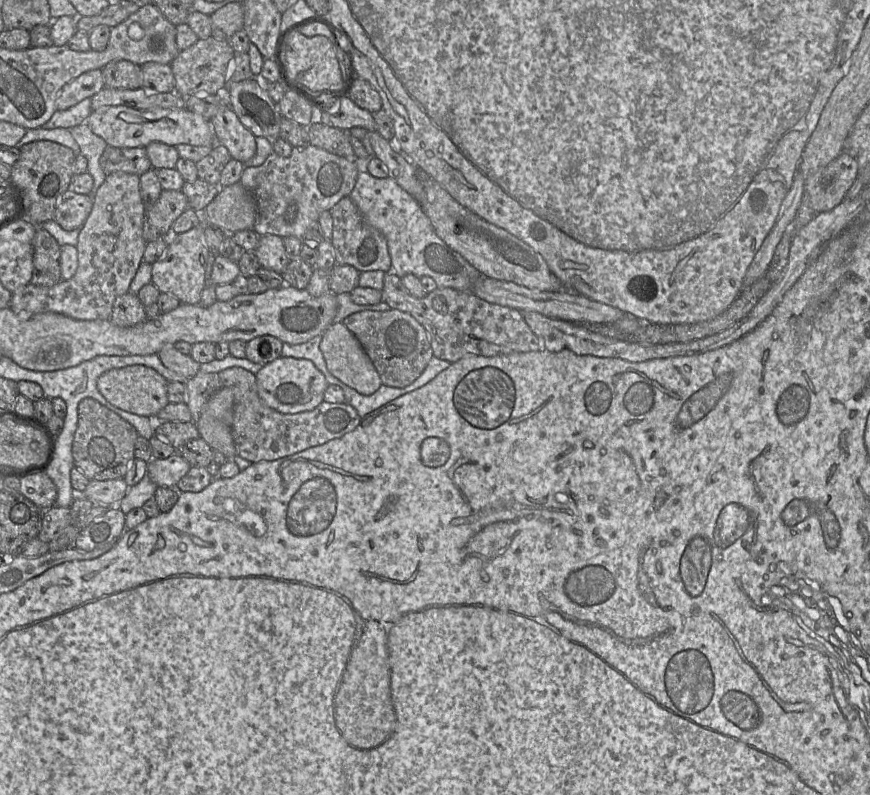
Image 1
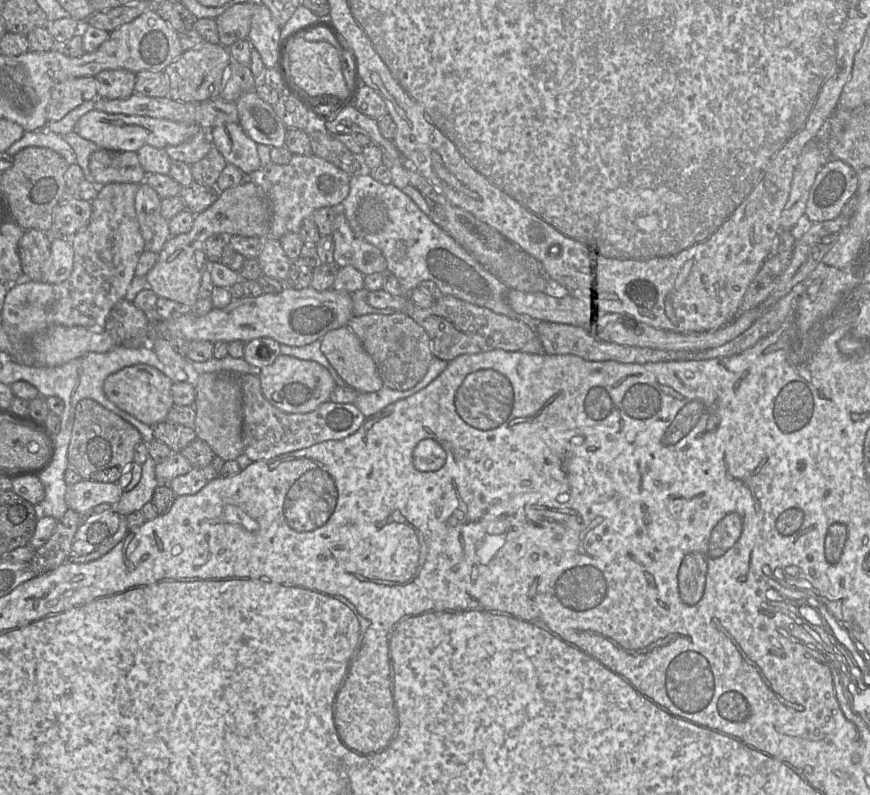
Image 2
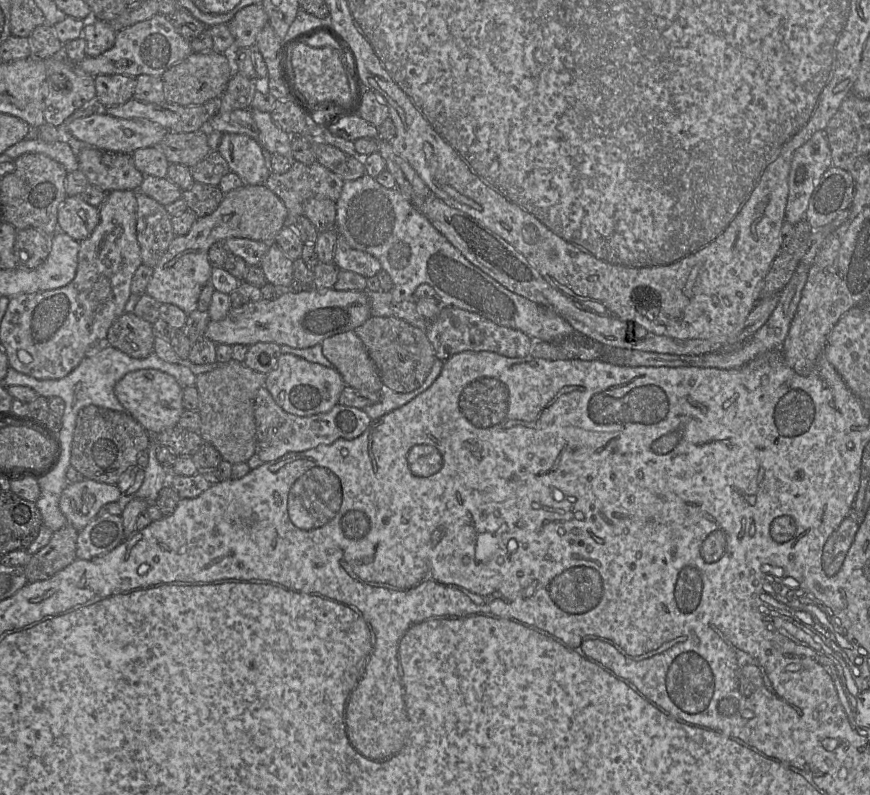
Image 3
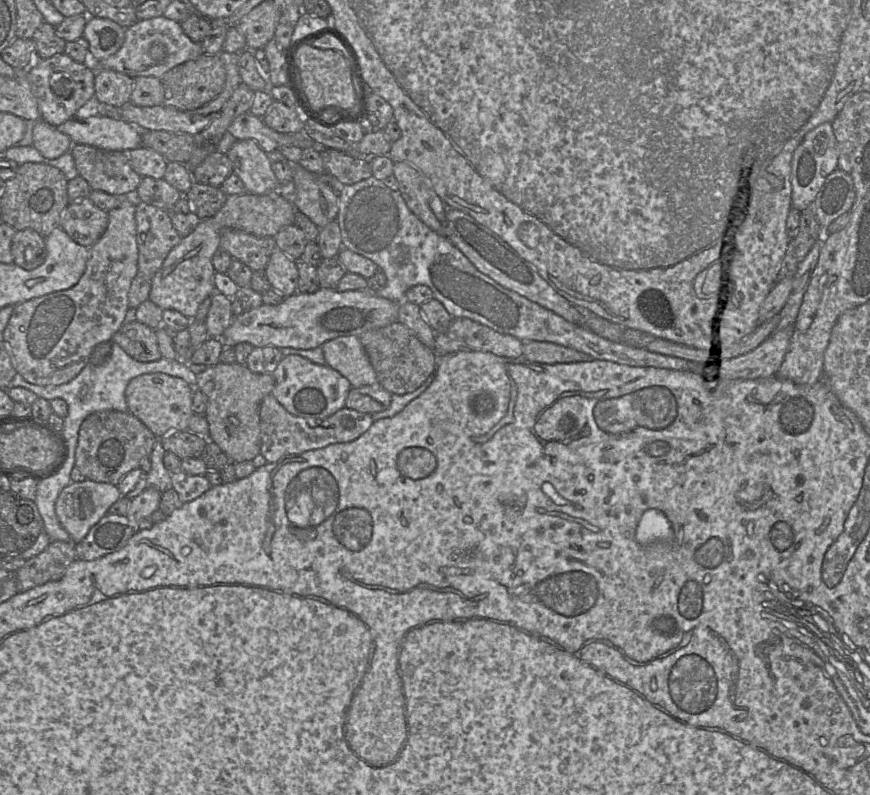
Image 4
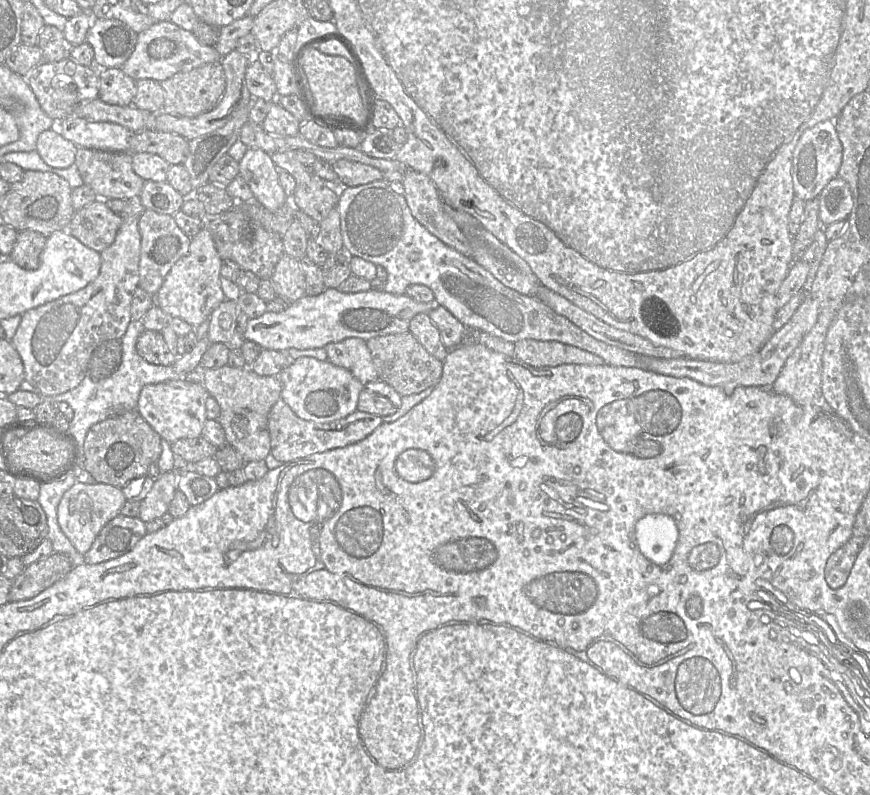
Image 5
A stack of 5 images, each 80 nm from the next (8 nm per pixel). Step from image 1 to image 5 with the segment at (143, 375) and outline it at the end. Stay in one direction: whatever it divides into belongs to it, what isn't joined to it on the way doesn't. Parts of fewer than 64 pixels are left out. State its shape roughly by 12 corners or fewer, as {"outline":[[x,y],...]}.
{"outline":[[202,383],[142,388],[137,411],[168,443],[201,436]]}

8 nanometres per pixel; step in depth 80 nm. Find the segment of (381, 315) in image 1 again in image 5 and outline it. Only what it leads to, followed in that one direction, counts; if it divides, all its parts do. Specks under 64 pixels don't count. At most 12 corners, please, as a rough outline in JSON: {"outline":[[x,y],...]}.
{"outline":[[412,333],[366,341],[401,397],[435,387],[443,362]]}

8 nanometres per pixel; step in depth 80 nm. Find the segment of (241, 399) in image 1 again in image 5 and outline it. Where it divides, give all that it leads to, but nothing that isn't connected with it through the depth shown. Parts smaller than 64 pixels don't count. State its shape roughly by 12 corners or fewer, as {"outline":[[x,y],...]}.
{"outline":[[280,398],[270,454],[286,463],[365,439],[383,423],[358,410],[332,422],[298,417]]}

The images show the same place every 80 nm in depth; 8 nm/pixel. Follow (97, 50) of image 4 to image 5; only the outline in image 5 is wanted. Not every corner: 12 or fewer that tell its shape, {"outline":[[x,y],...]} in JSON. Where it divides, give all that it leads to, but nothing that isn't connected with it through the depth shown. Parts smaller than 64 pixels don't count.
{"outline":[[93,18],[86,41],[94,67],[121,68],[137,35],[119,20]]}

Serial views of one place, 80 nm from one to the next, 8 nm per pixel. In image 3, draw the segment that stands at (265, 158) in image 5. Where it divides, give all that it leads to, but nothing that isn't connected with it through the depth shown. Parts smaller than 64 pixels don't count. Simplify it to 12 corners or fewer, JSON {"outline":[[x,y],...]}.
{"outline":[[223,133],[218,152],[244,185],[272,173],[262,146]]}

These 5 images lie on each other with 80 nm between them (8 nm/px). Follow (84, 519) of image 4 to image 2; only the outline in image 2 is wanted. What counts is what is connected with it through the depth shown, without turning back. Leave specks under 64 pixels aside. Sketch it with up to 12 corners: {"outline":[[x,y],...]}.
{"outline":[[83,479],[68,486],[69,509],[85,517],[101,503],[116,505],[117,482]]}

